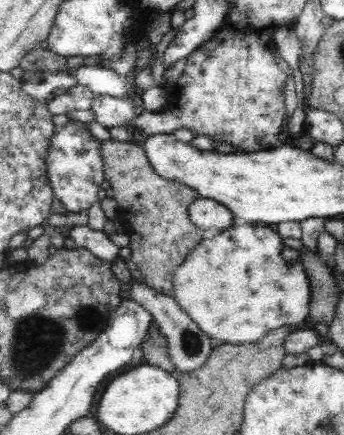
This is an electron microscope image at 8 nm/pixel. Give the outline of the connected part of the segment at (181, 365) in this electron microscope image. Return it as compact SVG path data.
M130 280L130 284L126 288L130 290L130 298L134 302L138 302L140 306L144 306L152 314L156 326L166 336L166 340L168 340L168 352L170 352L170 358L172 358L172 362L176 366L176 372L196 370L196 368L200 368L208 360L210 352L214 350L214 348L210 348L210 338L204 332L198 330L198 326L180 308L180 304L176 302L174 296L166 296L162 292L156 292L154 288L150 288L148 284L138 282L138 280Z

